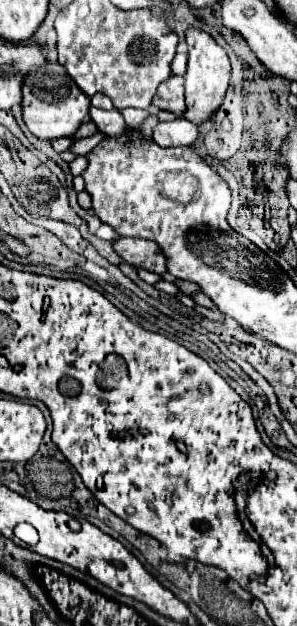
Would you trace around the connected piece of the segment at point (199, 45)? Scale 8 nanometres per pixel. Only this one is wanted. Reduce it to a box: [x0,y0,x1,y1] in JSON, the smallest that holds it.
[183,29,231,125]

